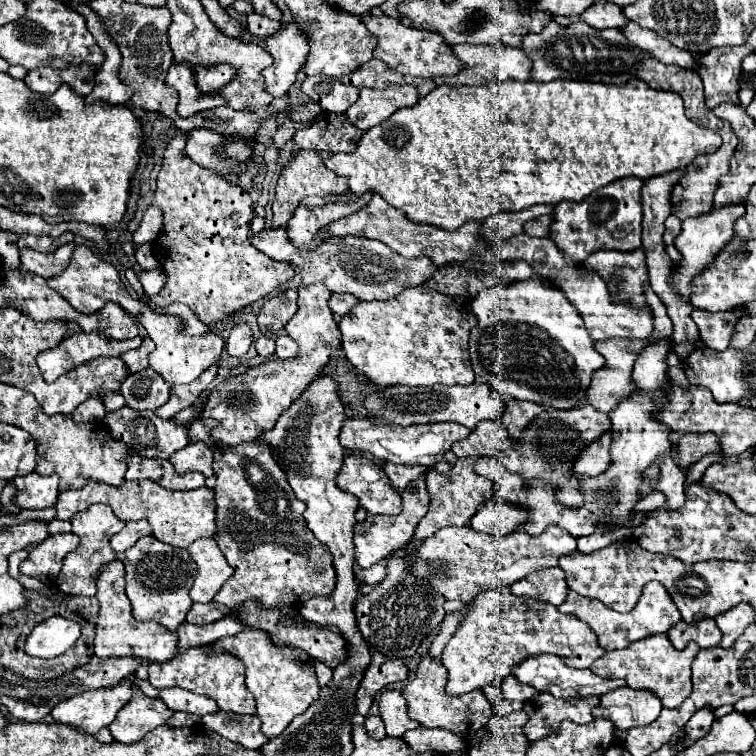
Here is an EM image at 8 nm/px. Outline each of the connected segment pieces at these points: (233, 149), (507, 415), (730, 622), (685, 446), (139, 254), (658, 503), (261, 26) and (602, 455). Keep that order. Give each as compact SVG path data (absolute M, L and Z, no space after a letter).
M237 140L237 142L233 142L233 144L227 146L227 154L233 156L233 158L237 158L239 162L245 162L251 156L251 148L247 148L241 140Z
M507 398L505 400L505 410L501 416L503 426L507 428L511 438L521 438L521 430L537 416L543 412L543 406L529 402L529 400L515 400Z
M737 604L735 608L723 612L715 622L723 632L721 646L729 648L755 622L755 612L747 604Z
M703 434L703 438L683 438L683 442L679 444L679 466L691 466L695 464L701 456L705 456L707 452L717 452L715 450L715 436L713 434Z
M141 244L139 248L137 248L137 252L135 252L135 258L137 258L137 262L139 262L139 266L143 268L143 270L155 270L159 264L157 264L157 258L155 258L155 254L153 254L153 250L151 250L151 244Z
M651 492L645 500L639 500L633 508L633 514L639 514L639 512L651 512L655 508L661 508L663 504L667 502L667 496L663 492Z
M255 12L247 16L247 30L253 36L271 36L279 28L281 28L281 22L277 22L277 20L269 20L269 18L265 18L261 14L255 14Z
M607 432L579 454L573 468L575 474L579 474L579 478L593 478L597 474L603 474L611 466L609 448L611 448L611 434Z

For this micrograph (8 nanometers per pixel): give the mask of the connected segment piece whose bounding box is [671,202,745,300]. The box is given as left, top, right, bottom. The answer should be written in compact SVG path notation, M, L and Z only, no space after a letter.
M739 202L739 206L725 206L723 210L711 210L699 218L689 218L683 222L681 234L675 238L675 248L681 254L681 260L673 266L671 280L675 282L677 294L683 300L689 300L691 288L693 288L693 278L701 276L705 266L715 262L715 256L727 246L727 242L733 238L733 222L745 214L745 204Z

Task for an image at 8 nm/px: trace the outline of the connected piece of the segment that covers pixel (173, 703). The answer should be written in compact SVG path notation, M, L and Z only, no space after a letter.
M163 688L163 690L159 690L159 698L171 710L181 710L181 712L197 714L197 716L211 714L211 712L219 710L217 704L213 702L213 698L199 696L199 694L193 694L189 690L183 690L183 688Z

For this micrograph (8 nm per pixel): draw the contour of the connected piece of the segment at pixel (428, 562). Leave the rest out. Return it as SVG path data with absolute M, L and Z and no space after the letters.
M447 526L437 530L431 538L411 540L405 548L397 550L407 562L411 562L411 574L419 580L427 580L433 590L447 600L471 602L479 592L513 584L519 578L551 568L559 564L559 558L577 550L577 540L561 526L547 526L541 536L531 536L525 530L515 530L505 538L487 536L475 532L471 526Z

